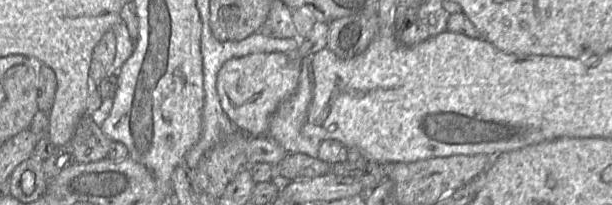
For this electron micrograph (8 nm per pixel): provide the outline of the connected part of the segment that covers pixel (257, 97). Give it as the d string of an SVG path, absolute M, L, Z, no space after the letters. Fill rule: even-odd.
M315 21L311 32L305 38L300 38L294 51L254 53L229 59L223 64L217 74L217 93L223 111L239 129L252 137L266 136L272 115L297 89L303 59L311 58L313 54L327 47L328 28L327 22Z

